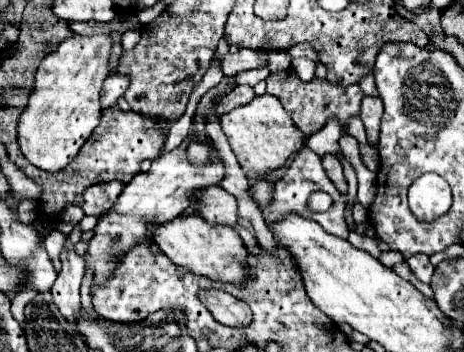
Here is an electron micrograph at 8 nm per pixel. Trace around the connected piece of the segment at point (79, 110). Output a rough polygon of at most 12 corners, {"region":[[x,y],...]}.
{"region":[[112,36],[48,54],[18,122],[22,154],[62,170],[100,120]]}

